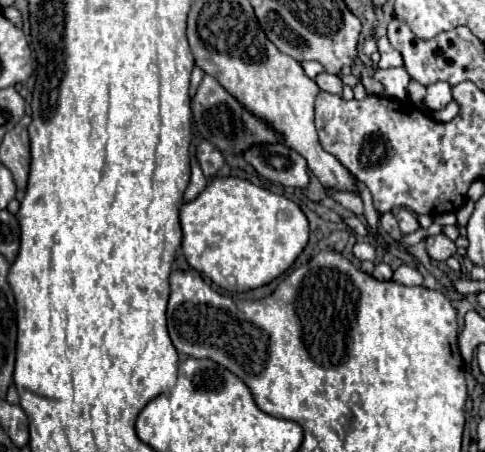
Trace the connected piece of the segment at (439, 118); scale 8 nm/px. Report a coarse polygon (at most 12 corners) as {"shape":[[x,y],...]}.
{"shape":[[452,100],[444,109],[432,112],[436,122],[449,122],[458,114]]}

